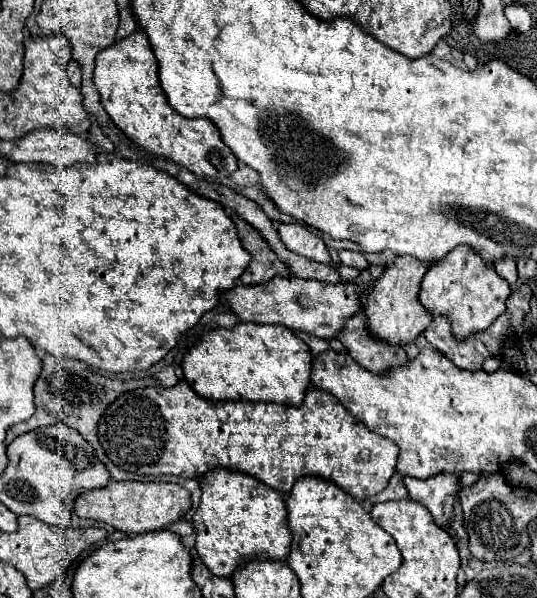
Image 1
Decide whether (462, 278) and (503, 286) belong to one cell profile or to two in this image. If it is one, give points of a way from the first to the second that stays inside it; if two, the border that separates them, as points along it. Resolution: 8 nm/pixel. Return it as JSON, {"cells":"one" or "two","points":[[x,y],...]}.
{"cells":"one","points":[[496,283]]}

